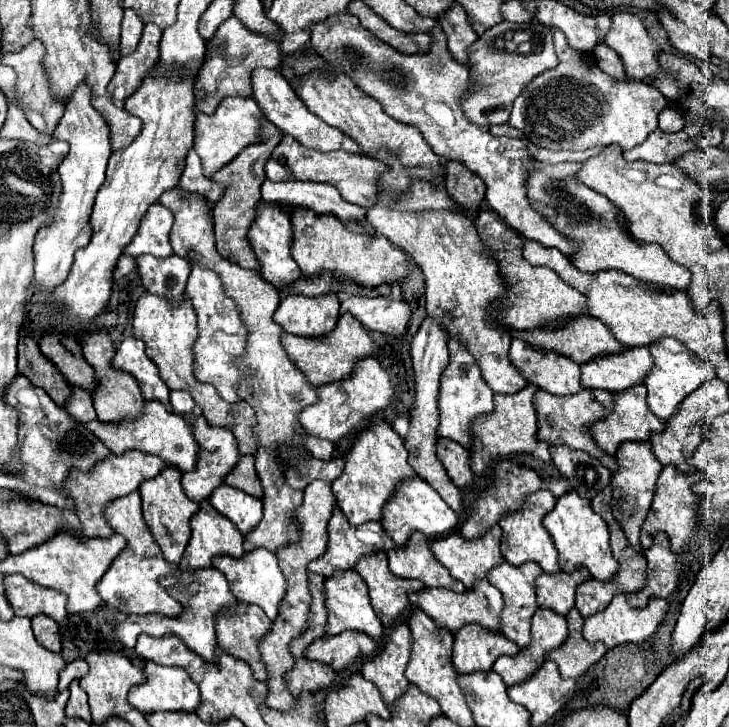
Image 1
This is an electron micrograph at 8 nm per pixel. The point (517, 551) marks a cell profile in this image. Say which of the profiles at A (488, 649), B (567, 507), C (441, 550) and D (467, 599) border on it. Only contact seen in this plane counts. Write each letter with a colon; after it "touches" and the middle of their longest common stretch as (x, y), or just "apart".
A: apart
B: touches (550, 534)
C: touches (500, 543)
D: apart

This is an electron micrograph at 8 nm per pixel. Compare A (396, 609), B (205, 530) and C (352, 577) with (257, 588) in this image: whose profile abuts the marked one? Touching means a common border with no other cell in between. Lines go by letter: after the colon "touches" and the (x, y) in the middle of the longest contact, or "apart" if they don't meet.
A: apart
B: touches (227, 556)
C: apart

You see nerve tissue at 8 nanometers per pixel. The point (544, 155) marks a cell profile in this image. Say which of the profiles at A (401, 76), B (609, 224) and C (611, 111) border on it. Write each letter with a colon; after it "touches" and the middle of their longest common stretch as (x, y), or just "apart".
A: touches (529, 152)
B: touches (558, 162)
C: touches (565, 149)

